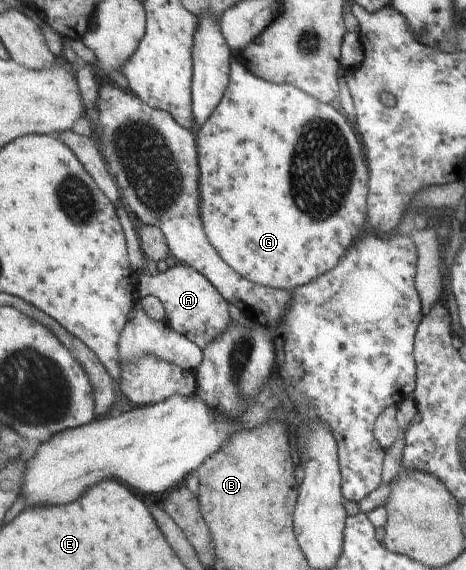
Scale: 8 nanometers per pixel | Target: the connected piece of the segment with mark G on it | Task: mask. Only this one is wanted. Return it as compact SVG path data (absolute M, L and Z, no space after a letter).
M232 57L230 66L232 72L224 98L213 115L195 131L200 155L202 221L210 242L235 271L241 271L242 276L253 280L256 284L291 291L297 285L303 286L326 271L332 270L344 257L353 241L361 235L359 229L366 221L365 197L368 192L367 185L365 185L368 182L368 169L365 169L365 165L363 165L361 143L359 137L355 137L349 123L345 121L345 117L341 117L333 107L323 105L320 100L313 99L313 96L307 95L300 88L289 84L273 85L273 83L253 75L253 72L250 72L243 63L235 61L234 57Z

